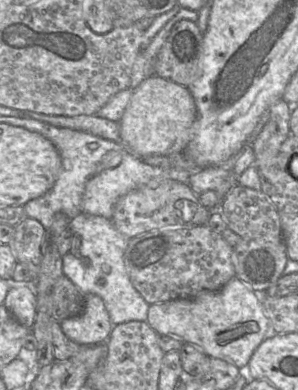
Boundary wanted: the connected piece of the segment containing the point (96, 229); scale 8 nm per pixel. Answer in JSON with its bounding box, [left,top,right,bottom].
[62,212,149,325]

